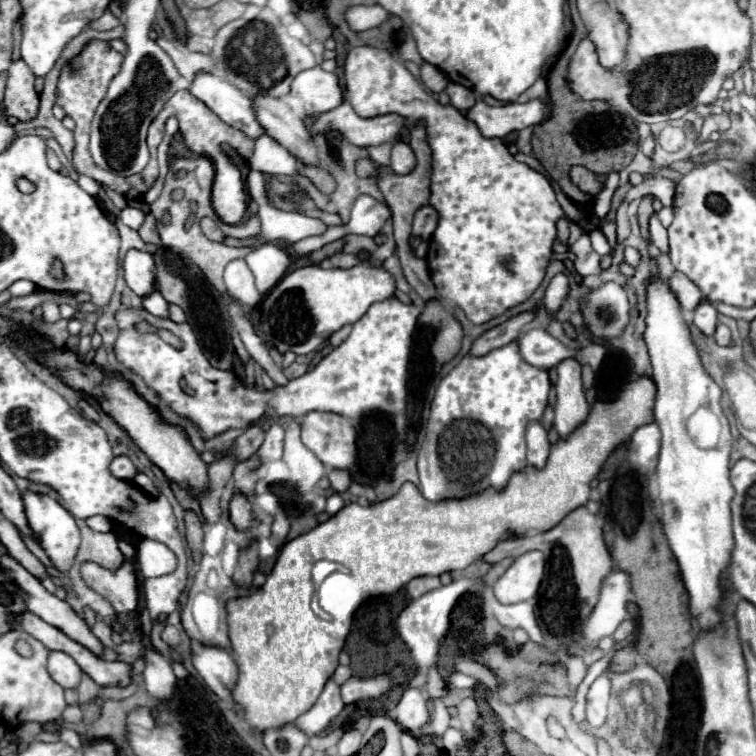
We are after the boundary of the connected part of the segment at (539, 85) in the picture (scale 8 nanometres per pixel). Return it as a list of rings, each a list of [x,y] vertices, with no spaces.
[[[537,79],[521,97],[519,101],[521,103],[527,103],[527,101],[533,101],[533,99],[543,99],[545,103],[549,103],[549,95],[547,95],[547,81],[545,79]]]

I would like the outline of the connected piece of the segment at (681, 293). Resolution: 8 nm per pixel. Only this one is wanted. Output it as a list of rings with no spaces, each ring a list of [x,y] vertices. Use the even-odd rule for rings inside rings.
[[[675,271],[673,277],[669,279],[669,287],[677,293],[677,299],[679,299],[681,307],[687,309],[687,311],[693,311],[705,299],[701,289],[679,271]]]

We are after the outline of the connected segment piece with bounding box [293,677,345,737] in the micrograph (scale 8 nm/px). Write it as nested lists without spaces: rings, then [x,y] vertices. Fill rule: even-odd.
[[[329,677],[317,703],[307,713],[299,715],[299,719],[295,719],[293,725],[301,729],[307,737],[319,735],[343,711],[343,707],[345,703],[341,699],[341,685],[337,685],[335,679]]]

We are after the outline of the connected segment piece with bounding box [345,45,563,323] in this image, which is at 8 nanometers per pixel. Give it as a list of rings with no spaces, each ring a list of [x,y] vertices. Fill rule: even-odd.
[[[353,47],[345,61],[345,87],[347,101],[363,117],[379,117],[387,113],[403,115],[409,123],[427,119],[427,142],[433,155],[431,175],[431,205],[439,213],[439,225],[429,243],[427,263],[433,283],[443,301],[457,303],[473,323],[487,323],[493,317],[503,315],[507,309],[529,299],[545,277],[545,269],[551,257],[551,245],[555,241],[555,221],[563,217],[563,211],[555,199],[551,183],[525,163],[517,163],[501,139],[485,139],[475,123],[465,119],[453,105],[439,105],[423,85],[409,73],[401,59],[395,59],[389,51],[377,47]],[[473,219],[485,219],[475,225]]]

